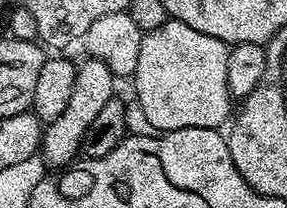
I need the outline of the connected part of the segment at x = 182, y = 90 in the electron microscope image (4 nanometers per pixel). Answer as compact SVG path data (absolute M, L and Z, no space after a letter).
M169 18L167 22L158 24L152 32L149 30L142 49L138 49L135 102L160 133L191 127L223 128L234 107L226 81L229 44L198 33L198 29L190 29L190 25L177 19Z

